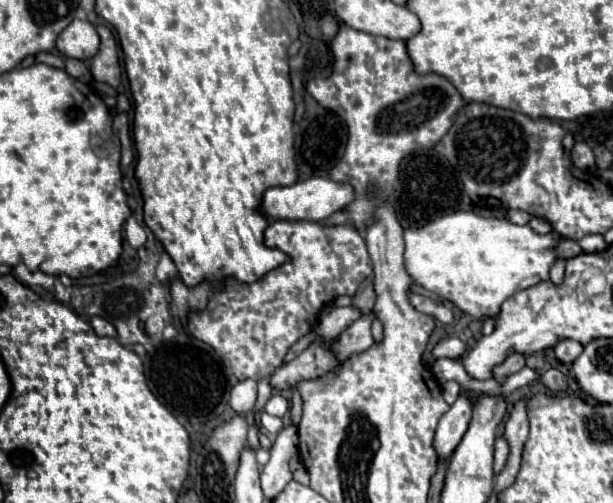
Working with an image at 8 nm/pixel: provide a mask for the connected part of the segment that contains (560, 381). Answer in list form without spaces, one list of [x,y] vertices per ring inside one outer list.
[[[551,368],[551,370],[547,370],[543,376],[539,376],[541,378],[541,382],[549,388],[549,390],[553,390],[553,392],[559,392],[559,390],[567,390],[567,378],[559,372],[559,370],[555,370],[555,368]]]

